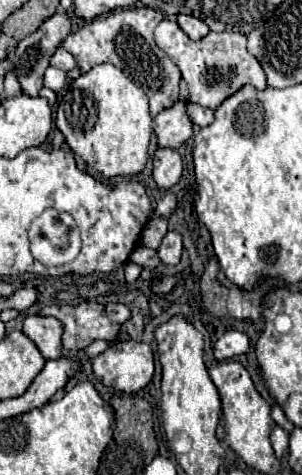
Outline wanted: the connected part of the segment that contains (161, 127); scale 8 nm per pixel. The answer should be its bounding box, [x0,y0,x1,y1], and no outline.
[154,100,194,148]

